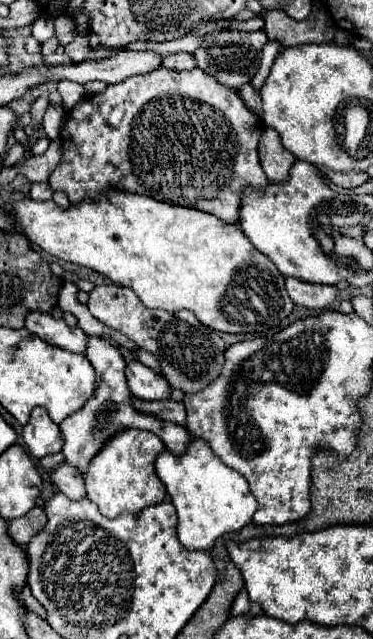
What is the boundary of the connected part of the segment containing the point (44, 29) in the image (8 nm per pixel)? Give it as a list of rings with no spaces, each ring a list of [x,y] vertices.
[[[40,16],[34,24],[32,24],[32,36],[42,42],[46,42],[48,38],[54,36],[54,20],[50,16]]]

